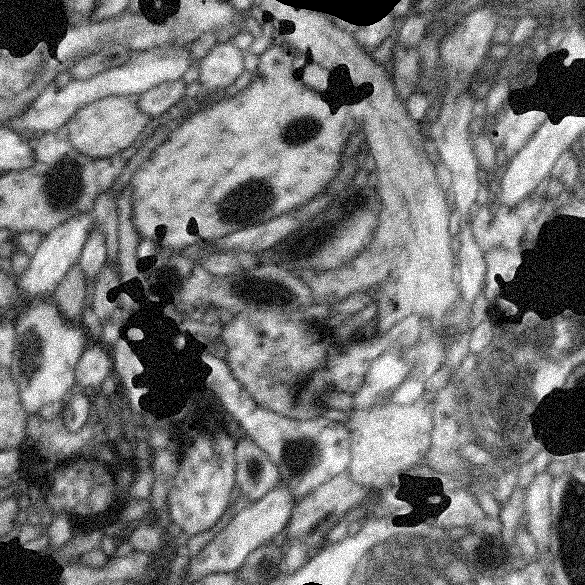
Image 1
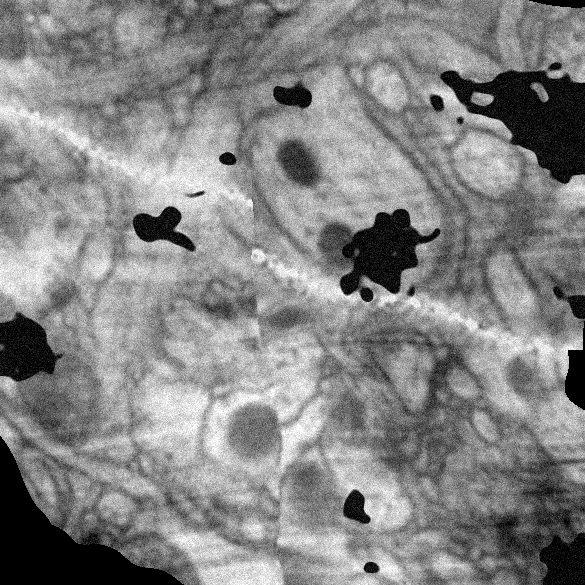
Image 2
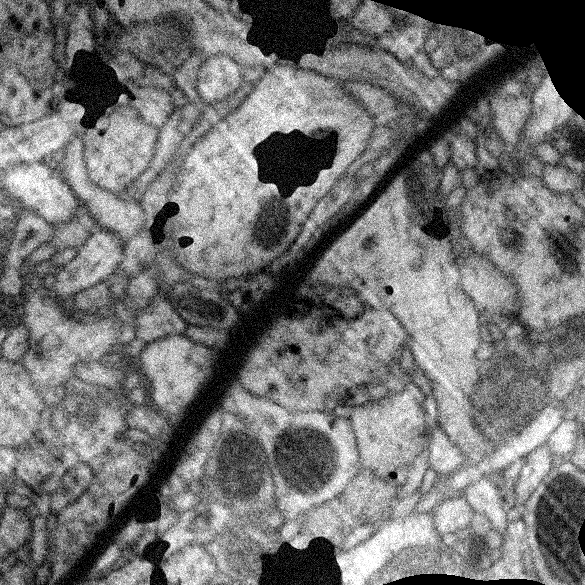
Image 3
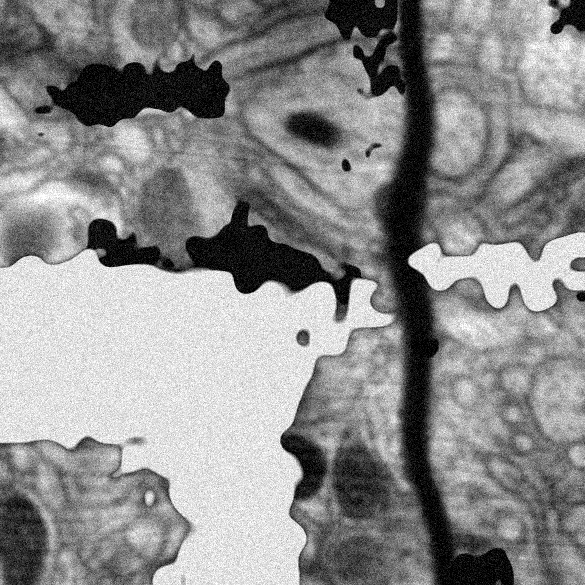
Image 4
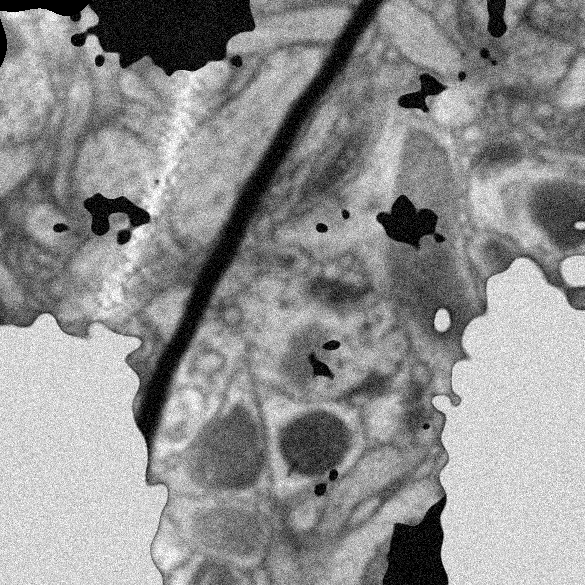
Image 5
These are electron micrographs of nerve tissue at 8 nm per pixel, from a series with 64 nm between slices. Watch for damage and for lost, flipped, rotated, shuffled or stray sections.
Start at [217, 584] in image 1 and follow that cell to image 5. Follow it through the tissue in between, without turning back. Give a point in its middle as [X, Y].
[157, 549]

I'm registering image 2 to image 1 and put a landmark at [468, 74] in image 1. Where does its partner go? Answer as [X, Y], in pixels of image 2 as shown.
[136, 73]

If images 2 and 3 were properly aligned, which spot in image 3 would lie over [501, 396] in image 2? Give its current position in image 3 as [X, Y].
[60, 376]

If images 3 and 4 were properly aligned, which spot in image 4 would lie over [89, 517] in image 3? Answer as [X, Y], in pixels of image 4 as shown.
[493, 505]

